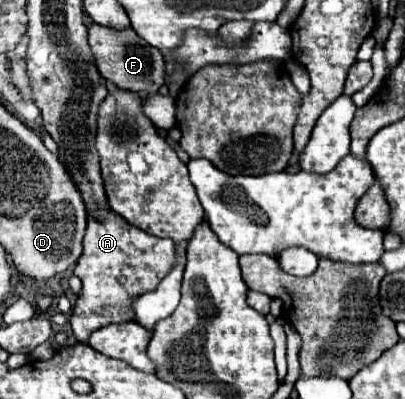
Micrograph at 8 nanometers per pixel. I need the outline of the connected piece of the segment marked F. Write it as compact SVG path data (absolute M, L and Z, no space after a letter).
M89 24L89 44L97 58L97 68L101 76L109 82L113 82L119 88L127 88L131 92L141 94L157 94L159 88L165 84L165 60L163 54L149 46L133 28L127 30L113 30L99 24Z

